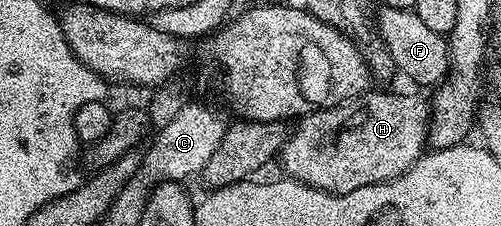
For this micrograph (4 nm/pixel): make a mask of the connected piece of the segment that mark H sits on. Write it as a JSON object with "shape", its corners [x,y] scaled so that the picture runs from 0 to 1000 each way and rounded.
{"shape":[[[747,398],[673,469],[605,509],[595,540],[599,562],[573,597],[555,686],[557,712],[567,712],[567,752],[575,765],[569,774],[631,841],[649,841],[653,858],[697,858],[756,805],[782,805],[826,735],[850,664],[856,456],[830,416],[764,416]]]}

